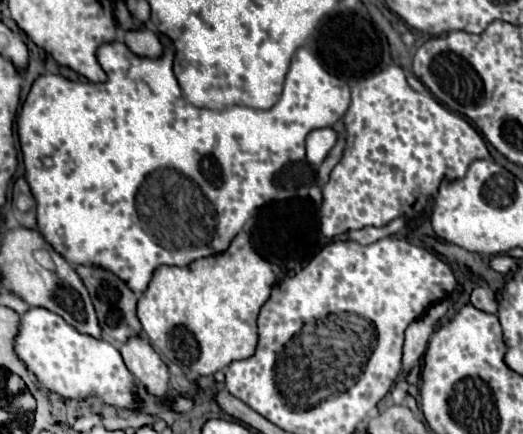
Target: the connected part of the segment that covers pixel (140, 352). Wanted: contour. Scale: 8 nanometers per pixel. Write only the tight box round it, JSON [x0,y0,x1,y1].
[120,335,168,397]

